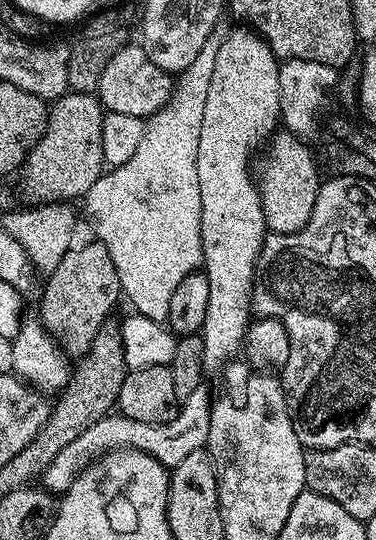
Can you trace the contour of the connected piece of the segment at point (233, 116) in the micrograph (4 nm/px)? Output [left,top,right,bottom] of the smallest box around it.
[196,28,281,372]

